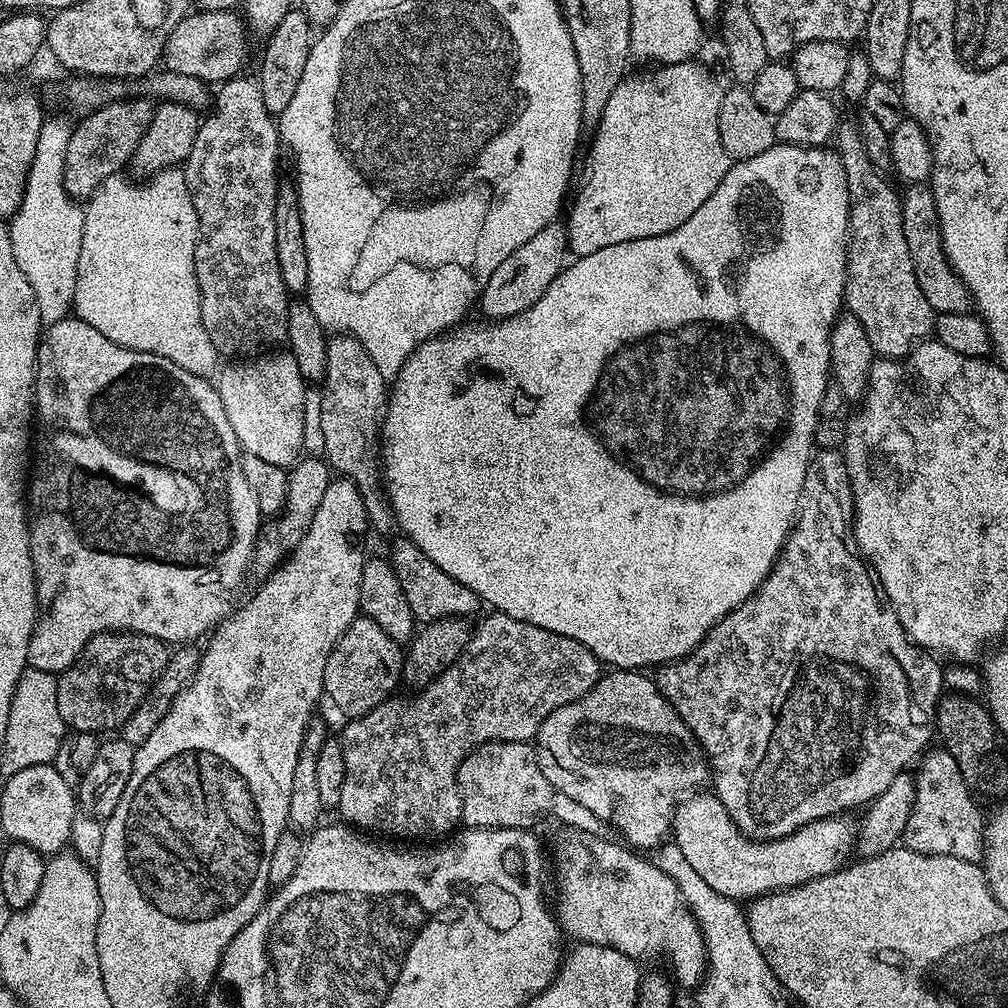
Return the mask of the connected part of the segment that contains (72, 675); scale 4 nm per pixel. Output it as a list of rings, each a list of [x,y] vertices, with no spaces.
[[[135,632],[90,638],[79,658],[59,673],[58,714],[62,714],[65,725],[73,733],[104,734],[107,728],[119,729],[148,695],[156,677],[164,673],[169,659],[169,645],[158,638],[138,636]]]

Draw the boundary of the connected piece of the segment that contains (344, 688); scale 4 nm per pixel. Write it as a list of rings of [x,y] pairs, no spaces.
[[[363,614],[357,615],[354,622],[350,622],[350,626],[342,638],[334,646],[334,650],[330,654],[330,658],[326,662],[326,670],[324,671],[324,696],[332,699],[332,704],[340,712],[345,712],[345,717],[365,716],[370,710],[374,710],[381,702],[389,699],[393,695],[392,692],[402,680],[404,670],[405,653],[402,651],[401,645],[397,644],[394,638],[390,638],[390,634],[386,634],[386,630],[382,630],[382,626],[378,626],[378,622],[374,622],[370,617]]]

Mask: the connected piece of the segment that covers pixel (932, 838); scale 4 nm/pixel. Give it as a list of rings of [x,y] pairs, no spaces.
[[[932,746],[919,757],[919,764],[920,769],[914,772],[916,793],[902,837],[903,847],[918,854],[979,861],[984,855],[986,820],[983,815],[980,817],[972,801],[974,793],[962,778],[958,762],[954,762],[954,757],[942,746]]]

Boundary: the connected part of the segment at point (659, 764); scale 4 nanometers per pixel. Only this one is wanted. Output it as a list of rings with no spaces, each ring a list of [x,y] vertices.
[[[640,670],[605,671],[597,680],[596,685],[586,695],[566,706],[558,706],[558,710],[554,710],[554,714],[550,714],[544,719],[542,726],[535,734],[534,747],[538,758],[538,766],[542,766],[542,774],[546,774],[546,782],[550,782],[553,790],[559,795],[561,792],[566,799],[573,800],[578,807],[593,812],[598,819],[609,820],[625,836],[623,839],[636,850],[645,850],[644,848],[655,850],[664,844],[669,839],[672,831],[672,815],[676,812],[678,801],[689,790],[703,789],[710,780],[710,765],[700,743],[694,738],[694,734],[688,729],[686,722],[682,722],[682,718],[676,713],[674,706],[670,706],[668,699],[660,692],[660,687],[656,684],[655,679]]]

